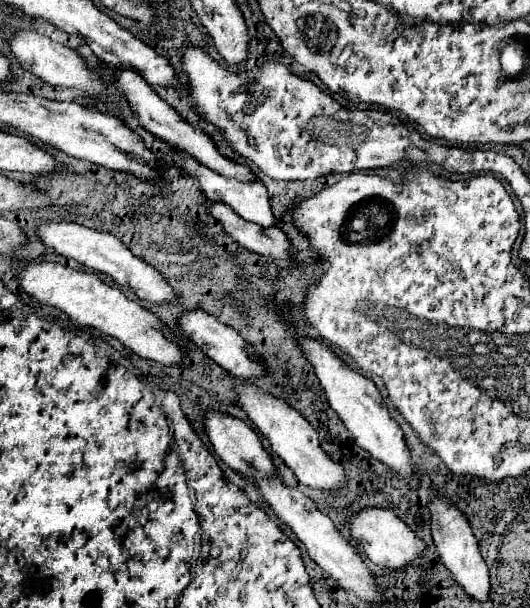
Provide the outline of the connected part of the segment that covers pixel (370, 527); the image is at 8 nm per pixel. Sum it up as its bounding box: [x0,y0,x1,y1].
[350,508,426,570]

